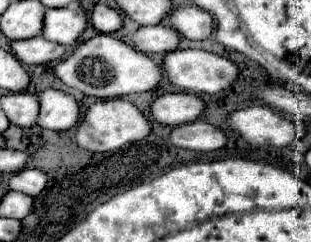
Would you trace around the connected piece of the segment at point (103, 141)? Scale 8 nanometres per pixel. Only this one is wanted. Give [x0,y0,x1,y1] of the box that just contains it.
[75,100,151,152]

